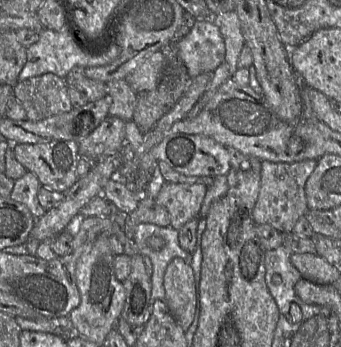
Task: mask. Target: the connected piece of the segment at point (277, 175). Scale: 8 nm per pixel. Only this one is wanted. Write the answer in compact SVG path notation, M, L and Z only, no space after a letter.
M303 160L293 163L261 161L259 194L252 208L254 222L271 225L282 233L292 232L298 219L306 215L309 210L305 185L316 166L316 160Z

